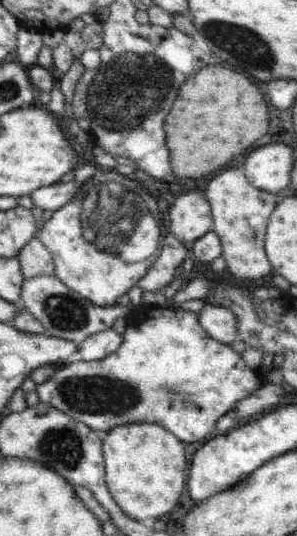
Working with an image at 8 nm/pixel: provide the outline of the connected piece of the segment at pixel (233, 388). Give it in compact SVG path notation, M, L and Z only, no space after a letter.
M152 306L134 311L129 319L127 319L127 327L123 334L124 342L120 344L116 352L102 359L82 361L74 358L65 363L65 366L62 366L60 370L58 369L56 374L48 379L45 384L38 384L36 386L35 390L39 396L40 403L48 404L50 407L58 409L58 411L67 416L74 417L76 421L82 422L82 424L94 431L98 430L106 433L112 428L134 423L156 424L162 426L164 429L168 429L168 432L172 432L172 434L177 436L185 445L190 444L190 442L201 442L202 438L206 438L210 432L214 432L219 418L230 412L230 410L240 402L239 400L250 396L254 390L262 388L262 386L266 384L266 378L264 370L250 370L241 354L235 352L231 344L226 345L225 343L214 340L214 338L198 324L198 317L198 313L188 310L187 307L183 310L180 307L168 308Z

